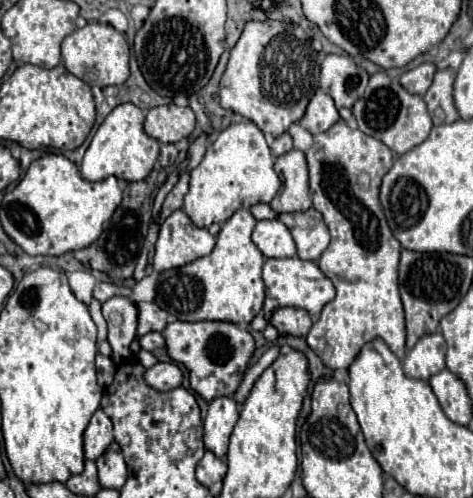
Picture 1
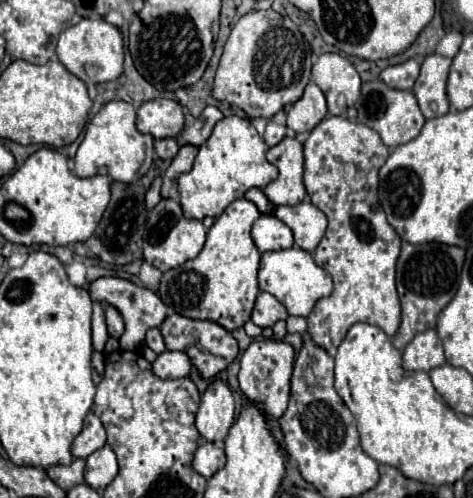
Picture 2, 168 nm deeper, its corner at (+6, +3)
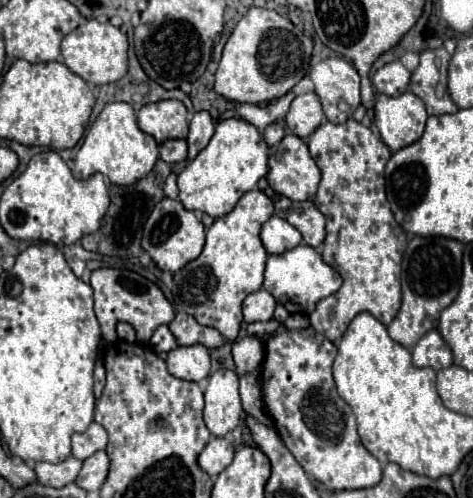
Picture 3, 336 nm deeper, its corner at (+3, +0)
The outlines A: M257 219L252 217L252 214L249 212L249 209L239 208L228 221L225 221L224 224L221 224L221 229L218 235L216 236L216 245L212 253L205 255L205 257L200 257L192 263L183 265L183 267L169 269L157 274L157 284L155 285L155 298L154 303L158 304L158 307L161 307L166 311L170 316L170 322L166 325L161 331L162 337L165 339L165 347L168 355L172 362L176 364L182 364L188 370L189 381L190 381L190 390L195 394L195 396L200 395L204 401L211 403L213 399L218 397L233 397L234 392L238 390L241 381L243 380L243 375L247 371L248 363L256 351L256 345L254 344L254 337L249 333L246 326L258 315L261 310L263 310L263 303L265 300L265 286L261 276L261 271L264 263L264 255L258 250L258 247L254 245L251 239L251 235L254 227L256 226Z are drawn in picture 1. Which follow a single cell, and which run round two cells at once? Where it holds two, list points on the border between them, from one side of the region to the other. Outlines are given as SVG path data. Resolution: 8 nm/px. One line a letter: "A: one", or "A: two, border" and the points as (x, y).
A: two, border (170, 319), (186, 321), (222, 320), (236, 322), (239, 325), (245, 326)

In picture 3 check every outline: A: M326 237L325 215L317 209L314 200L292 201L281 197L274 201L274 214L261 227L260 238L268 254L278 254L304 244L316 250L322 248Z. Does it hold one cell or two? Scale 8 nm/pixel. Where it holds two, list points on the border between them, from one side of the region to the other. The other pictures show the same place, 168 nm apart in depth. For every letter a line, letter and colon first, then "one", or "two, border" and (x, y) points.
A: two, border (274, 214), (284, 218), (300, 234), (302, 243)

